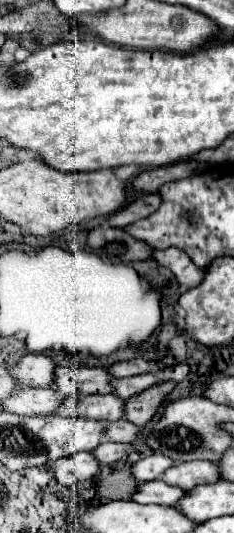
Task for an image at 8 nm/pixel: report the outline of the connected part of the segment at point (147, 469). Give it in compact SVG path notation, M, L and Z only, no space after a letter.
M151 454L143 460L139 460L137 464L133 464L131 472L139 482L149 482L149 480L159 480L161 474L171 468L175 462L171 462L171 458L163 456L163 454Z

